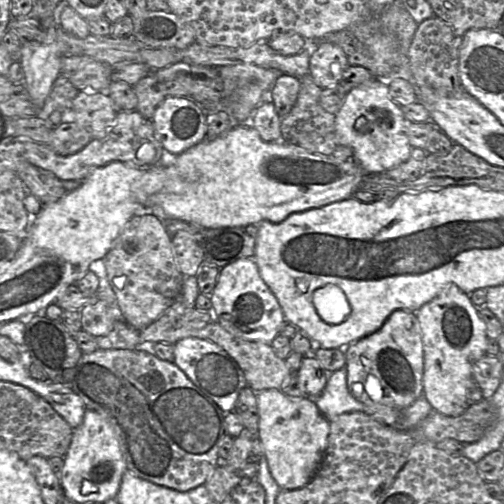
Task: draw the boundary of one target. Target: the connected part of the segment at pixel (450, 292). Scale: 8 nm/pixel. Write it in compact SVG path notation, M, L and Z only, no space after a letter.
M457 286L447 288L423 305L416 318L423 343L423 395L434 411L457 417L471 405L473 365L487 354L486 325L470 296Z

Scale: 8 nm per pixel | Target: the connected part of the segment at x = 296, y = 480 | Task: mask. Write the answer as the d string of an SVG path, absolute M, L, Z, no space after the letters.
M278 389L255 393L258 405L257 437L272 477L284 490L304 487L323 461L328 446L330 422L318 409L314 398L290 397Z

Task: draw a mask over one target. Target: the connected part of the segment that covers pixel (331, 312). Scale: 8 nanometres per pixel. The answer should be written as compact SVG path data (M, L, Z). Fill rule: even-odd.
M334 284L317 288L313 293L312 301L320 318L328 324L344 322L351 312L345 293Z

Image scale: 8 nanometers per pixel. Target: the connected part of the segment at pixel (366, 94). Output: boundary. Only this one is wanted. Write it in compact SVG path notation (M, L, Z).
M374 79L353 88L347 93L335 116L337 144L353 150L355 162L363 168L366 174L386 172L410 158L413 148L406 134L406 123L410 121L405 119L401 107L392 100L387 80Z

